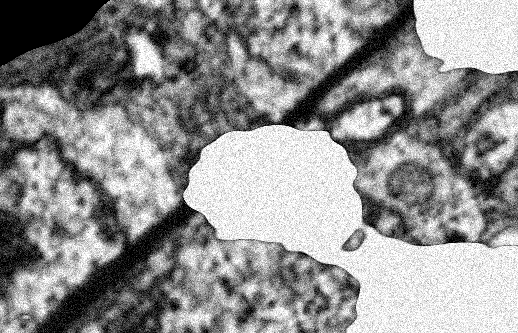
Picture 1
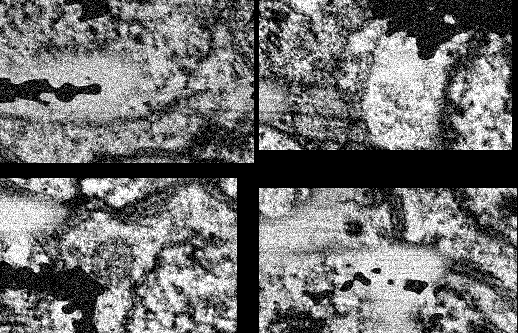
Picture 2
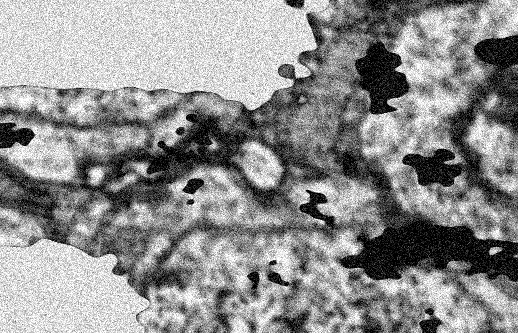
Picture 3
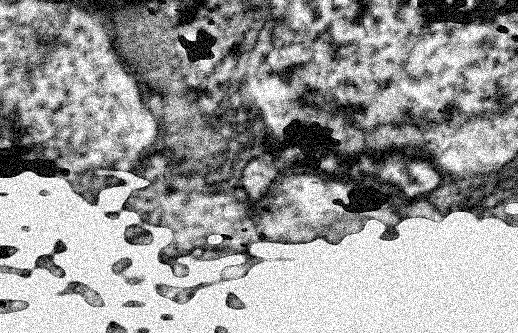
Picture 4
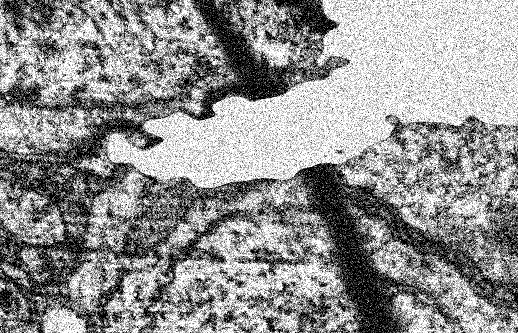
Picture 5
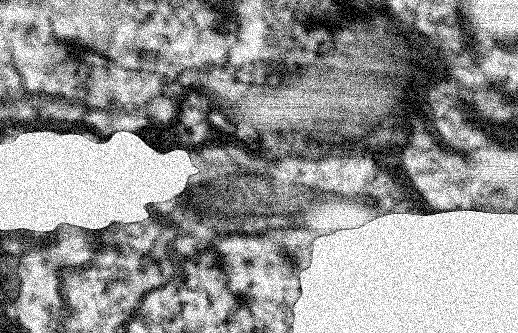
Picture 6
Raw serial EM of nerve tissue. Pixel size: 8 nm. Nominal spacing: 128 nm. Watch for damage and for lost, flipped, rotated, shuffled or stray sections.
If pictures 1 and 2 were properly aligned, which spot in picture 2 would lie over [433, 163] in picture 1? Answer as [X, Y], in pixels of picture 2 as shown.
[81, 256]

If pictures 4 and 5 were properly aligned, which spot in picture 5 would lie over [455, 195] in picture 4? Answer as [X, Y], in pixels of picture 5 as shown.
[79, 183]

